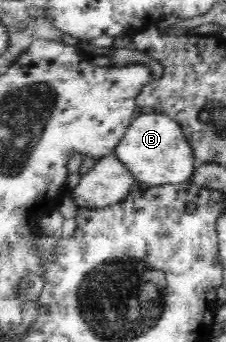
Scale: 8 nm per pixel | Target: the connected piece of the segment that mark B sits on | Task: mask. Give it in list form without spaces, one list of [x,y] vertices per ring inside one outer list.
[[[156,111],[134,119],[112,154],[119,158],[138,182],[144,182],[148,187],[190,180],[196,168],[195,150],[184,137],[183,127],[178,121]]]

